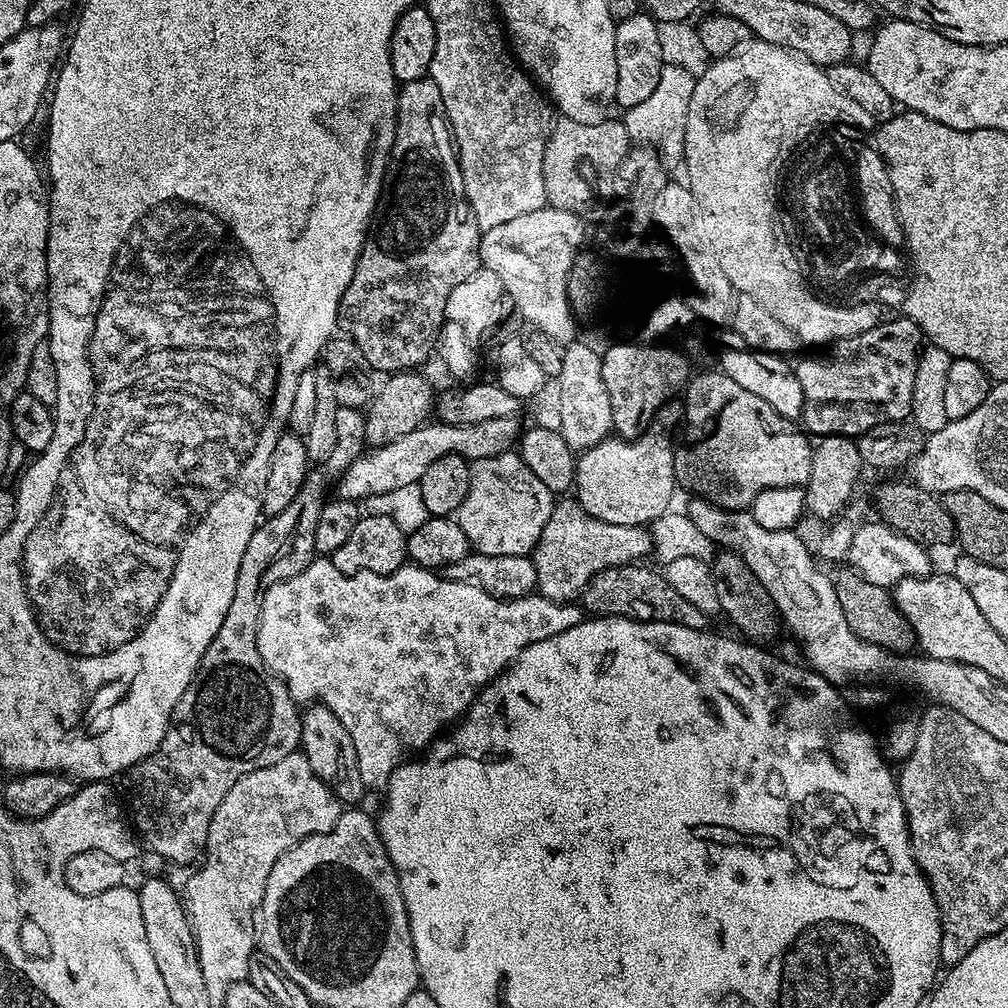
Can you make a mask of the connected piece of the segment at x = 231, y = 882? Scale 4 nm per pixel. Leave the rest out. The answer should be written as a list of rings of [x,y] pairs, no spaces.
[[[300,750],[282,758],[282,762],[274,762],[274,766],[238,778],[238,782],[230,786],[230,794],[222,798],[222,806],[218,806],[214,818],[210,818],[210,834],[199,865],[201,868],[182,887],[184,909],[188,911],[196,939],[202,978],[206,978],[212,996],[223,997],[233,984],[248,979],[250,958],[258,948],[258,909],[266,890],[266,878],[270,878],[270,870],[274,870],[274,862],[306,837],[335,828],[341,811],[340,799],[328,789],[322,778],[318,778]]]

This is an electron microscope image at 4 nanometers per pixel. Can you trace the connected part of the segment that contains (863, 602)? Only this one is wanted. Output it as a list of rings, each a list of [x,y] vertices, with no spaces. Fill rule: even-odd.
[[[844,566],[840,573],[835,573],[834,583],[838,603],[842,605],[842,614],[846,614],[850,630],[854,630],[860,640],[893,654],[908,654],[917,647],[914,630],[898,610],[893,593],[889,589],[874,586],[874,582],[866,582],[866,578],[862,578],[862,574],[858,574],[850,566]]]

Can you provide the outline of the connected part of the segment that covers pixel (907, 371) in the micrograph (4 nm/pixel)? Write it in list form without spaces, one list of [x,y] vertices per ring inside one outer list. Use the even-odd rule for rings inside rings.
[[[885,319],[878,326],[857,336],[837,340],[835,344],[827,345],[823,350],[817,351],[820,352],[817,356],[808,356],[801,364],[797,363],[796,377],[802,386],[800,415],[803,427],[816,438],[825,436],[859,438],[879,424],[907,421],[912,415],[911,399],[915,370],[918,368],[920,351],[925,340],[926,337],[920,331],[920,325],[915,319]]]

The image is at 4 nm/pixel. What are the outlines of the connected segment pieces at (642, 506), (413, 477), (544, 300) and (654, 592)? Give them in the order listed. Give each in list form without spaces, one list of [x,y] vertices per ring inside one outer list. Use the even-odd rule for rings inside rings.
[[[609,438],[598,442],[598,446],[587,448],[575,457],[576,475],[574,483],[574,499],[586,514],[598,518],[602,522],[614,522],[618,526],[651,525],[662,513],[673,507],[672,495],[678,492],[676,475],[674,474],[674,444],[668,440],[622,440]]]
[[[507,416],[490,418],[490,422],[477,424],[425,422],[418,430],[410,430],[410,434],[405,434],[403,438],[394,438],[394,442],[381,448],[372,448],[359,456],[338,481],[339,499],[364,502],[371,496],[386,494],[387,491],[398,490],[399,487],[419,485],[422,474],[426,474],[430,465],[446,454],[458,454],[469,462],[496,456],[511,445],[508,443],[512,439],[517,439],[521,431],[518,421],[516,416]]]
[[[545,206],[542,210],[533,210],[530,214],[522,214],[511,222],[502,222],[502,226],[487,229],[480,238],[480,263],[485,268],[494,270],[498,278],[502,278],[507,299],[513,300],[515,311],[537,332],[546,334],[561,346],[567,346],[577,339],[575,328],[578,327],[566,294],[566,282],[572,269],[572,261],[581,251],[580,243],[584,240],[585,221],[575,216],[570,210],[558,210]]]
[[[643,563],[623,564],[602,570],[590,578],[590,582],[580,593],[578,600],[585,613],[593,617],[625,616],[631,620],[653,620],[670,622],[674,626],[707,629],[710,618],[697,610],[690,601],[670,590],[670,582],[656,569],[643,568]]]

